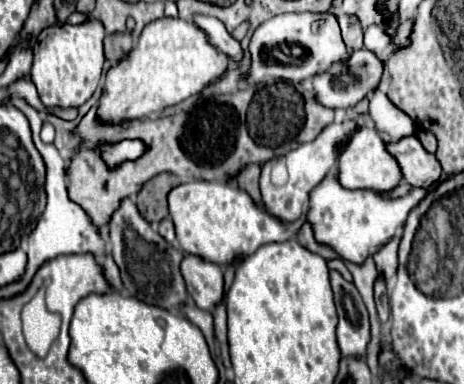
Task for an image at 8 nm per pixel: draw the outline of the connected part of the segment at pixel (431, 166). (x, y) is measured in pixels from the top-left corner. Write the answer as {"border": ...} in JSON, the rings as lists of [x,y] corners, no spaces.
{"border":[[[386,136],[386,146],[388,146],[388,152],[398,160],[403,174],[398,186],[388,192],[386,197],[391,199],[402,197],[412,188],[428,190],[440,180],[442,168],[436,156],[426,152],[416,136],[408,136],[398,142],[390,142],[390,138]]]}

